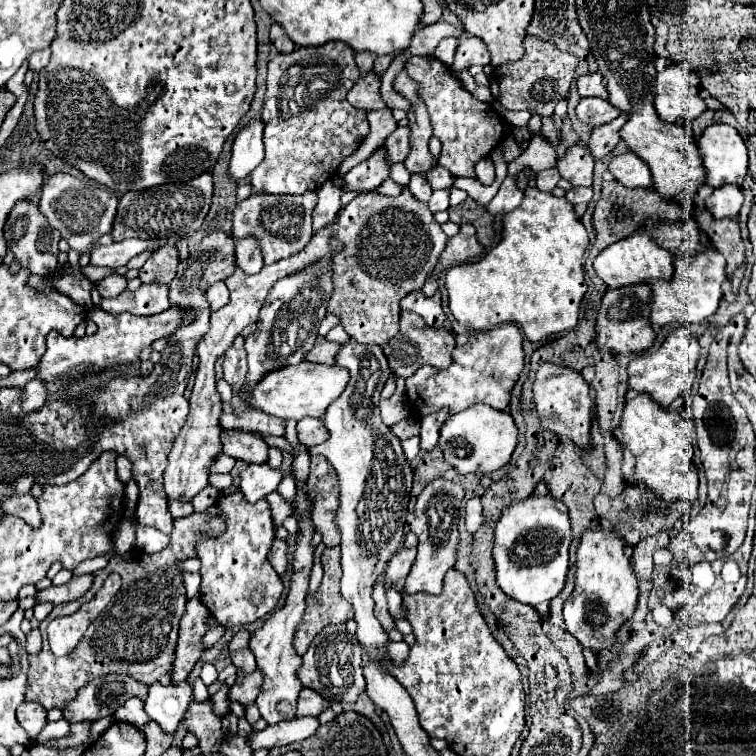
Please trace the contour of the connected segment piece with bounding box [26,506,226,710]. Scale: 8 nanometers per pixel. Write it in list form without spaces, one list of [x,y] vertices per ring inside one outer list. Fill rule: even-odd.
[[[216,506],[208,508],[202,514],[190,514],[186,518],[174,520],[174,530],[170,534],[170,546],[158,554],[146,554],[138,548],[122,554],[120,558],[112,558],[108,565],[94,573],[91,588],[80,599],[54,606],[51,613],[39,625],[43,638],[43,648],[40,654],[30,656],[28,668],[28,688],[26,700],[42,702],[46,710],[60,708],[76,698],[76,692],[92,682],[98,676],[112,672],[112,662],[118,664],[118,672],[126,672],[134,680],[144,684],[154,684],[158,678],[172,670],[172,658],[176,650],[178,638],[178,622],[184,614],[186,604],[186,590],[182,586],[182,572],[176,568],[178,560],[194,558],[196,556],[196,542],[200,534],[222,534],[224,522],[216,516]],[[118,572],[122,576],[122,588],[118,596],[106,606],[106,610],[90,624],[88,632],[80,640],[80,644],[66,656],[56,658],[50,650],[47,638],[47,626],[57,617],[71,615],[76,612],[81,604],[90,601],[101,588],[103,578],[110,573]]]

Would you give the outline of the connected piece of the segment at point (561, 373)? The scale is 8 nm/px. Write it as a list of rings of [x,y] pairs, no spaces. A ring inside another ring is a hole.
[[[544,362],[536,372],[536,382],[532,386],[534,404],[538,410],[538,418],[546,430],[552,430],[558,436],[568,436],[578,448],[586,450],[590,446],[590,410],[592,400],[588,396],[588,384],[580,376],[580,372],[568,366],[556,366],[552,362]]]

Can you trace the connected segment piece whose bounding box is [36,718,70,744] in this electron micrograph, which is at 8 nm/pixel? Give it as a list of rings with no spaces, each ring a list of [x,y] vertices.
[[[60,718],[56,722],[48,722],[44,726],[44,732],[38,734],[36,742],[38,744],[44,744],[46,740],[52,740],[52,738],[60,738],[60,736],[66,736],[70,732],[70,722],[66,718]]]

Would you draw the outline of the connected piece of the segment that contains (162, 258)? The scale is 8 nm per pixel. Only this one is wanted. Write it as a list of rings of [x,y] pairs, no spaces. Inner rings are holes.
[[[166,244],[148,258],[148,262],[140,268],[138,278],[142,284],[170,284],[176,276],[176,266],[178,250],[172,244]]]

